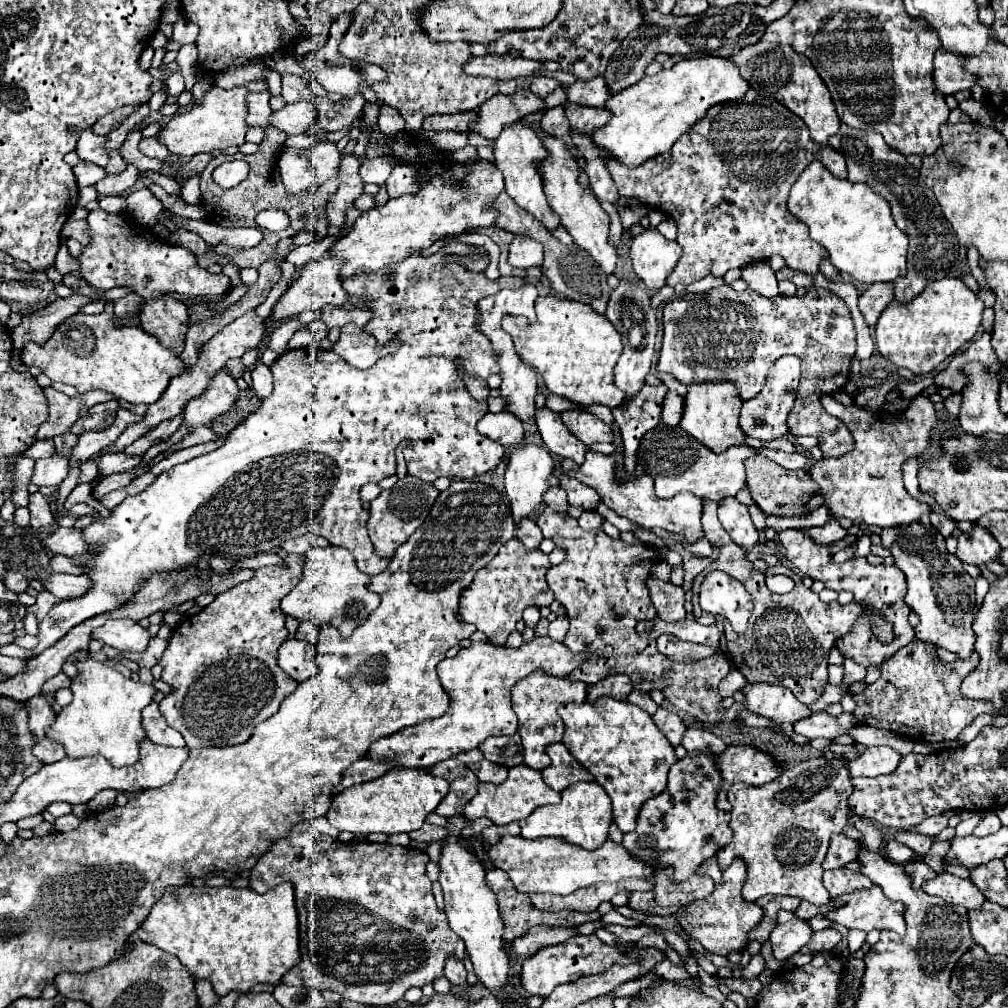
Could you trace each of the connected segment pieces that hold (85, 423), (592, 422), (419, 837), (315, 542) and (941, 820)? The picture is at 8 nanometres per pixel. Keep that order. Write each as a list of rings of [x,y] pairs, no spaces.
[[[107,401],[91,407],[87,417],[77,419],[77,423],[71,427],[71,433],[79,437],[85,431],[103,431],[111,427],[117,417],[117,409],[119,409],[119,401]]]
[[[565,411],[561,413],[561,419],[587,447],[591,447],[593,443],[613,443],[613,429],[587,411]]]
[[[425,823],[421,829],[417,829],[417,833],[409,833],[409,837],[417,843],[433,843],[433,841],[441,841],[445,839],[449,833],[443,827]]]
[[[307,533],[307,535],[301,535],[297,539],[289,539],[285,541],[281,547],[287,551],[287,553],[307,553],[311,547],[327,547],[329,543],[321,537],[321,535],[313,535],[313,533]]]
[[[937,815],[937,817],[929,817],[929,819],[921,821],[921,825],[917,825],[917,829],[909,829],[909,831],[919,833],[919,835],[927,835],[927,837],[935,837],[935,835],[939,835],[945,827],[947,827],[947,817]]]

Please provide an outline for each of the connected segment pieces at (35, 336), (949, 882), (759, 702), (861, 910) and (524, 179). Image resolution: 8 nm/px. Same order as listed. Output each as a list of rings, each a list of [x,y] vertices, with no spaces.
[[[71,295],[65,299],[55,299],[45,309],[39,309],[39,311],[23,317],[21,325],[11,331],[13,349],[19,353],[23,349],[23,345],[29,341],[43,345],[53,335],[53,331],[59,323],[63,323],[67,317],[79,313],[79,309],[91,301],[93,299],[89,299],[85,295]]]
[[[939,873],[935,879],[923,883],[923,891],[937,895],[951,905],[963,905],[965,909],[979,909],[985,903],[985,897],[971,879],[961,879],[951,873]]]
[[[747,683],[741,689],[745,695],[743,707],[755,715],[763,715],[773,721],[801,721],[809,717],[811,709],[795,699],[795,695],[783,685],[769,683]]]
[[[873,885],[871,889],[841,895],[835,909],[827,913],[827,919],[847,929],[861,929],[865,933],[873,929],[891,929],[903,935],[903,909],[903,903],[887,899],[883,889],[879,885]]]
[[[515,121],[513,125],[505,125],[501,135],[495,139],[493,145],[493,155],[495,155],[495,167],[503,173],[505,179],[505,191],[507,195],[527,213],[531,213],[535,219],[539,219],[549,231],[553,231],[559,225],[557,213],[549,207],[547,197],[543,193],[543,181],[539,171],[535,169],[535,163],[547,157],[547,151],[541,143],[539,133],[525,121]]]

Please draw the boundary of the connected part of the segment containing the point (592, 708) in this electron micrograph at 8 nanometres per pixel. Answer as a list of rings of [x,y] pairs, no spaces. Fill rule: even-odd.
[[[599,697],[595,703],[567,703],[559,707],[559,715],[565,723],[565,735],[563,745],[569,749],[569,753],[595,777],[595,781],[607,791],[607,795],[613,801],[613,823],[623,831],[629,833],[635,829],[639,807],[651,799],[657,797],[667,787],[667,773],[671,765],[677,763],[677,755],[673,745],[669,745],[667,737],[657,729],[651,715],[637,705],[629,701],[617,701],[611,697]]]

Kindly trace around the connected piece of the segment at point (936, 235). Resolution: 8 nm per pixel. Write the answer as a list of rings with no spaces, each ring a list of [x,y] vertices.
[[[841,123],[841,129],[829,137],[829,145],[837,149],[847,161],[847,179],[853,183],[867,183],[875,193],[885,197],[891,205],[893,219],[897,227],[909,237],[909,253],[907,253],[907,275],[895,281],[895,299],[901,303],[909,303],[915,299],[927,283],[953,277],[955,265],[959,263],[959,241],[945,221],[933,191],[921,181],[919,171],[907,163],[905,155],[891,149],[877,131],[861,131]]]

